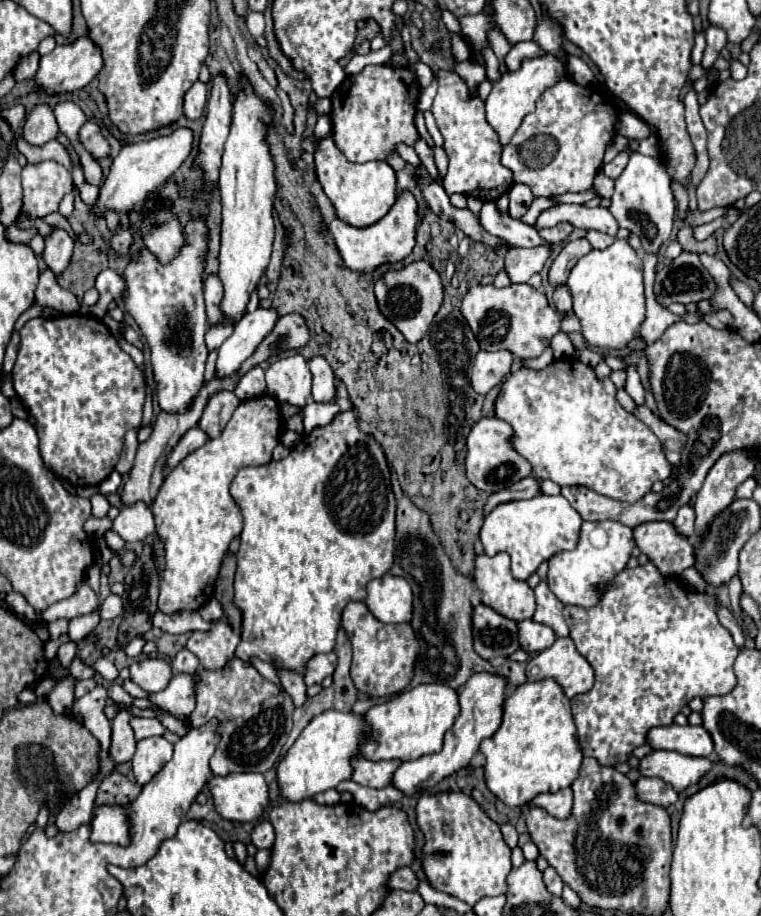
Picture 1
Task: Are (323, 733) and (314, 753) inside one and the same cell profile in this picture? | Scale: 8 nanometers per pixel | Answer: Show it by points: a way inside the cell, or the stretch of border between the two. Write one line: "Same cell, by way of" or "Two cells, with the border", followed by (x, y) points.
Same cell, by way of (322, 744)

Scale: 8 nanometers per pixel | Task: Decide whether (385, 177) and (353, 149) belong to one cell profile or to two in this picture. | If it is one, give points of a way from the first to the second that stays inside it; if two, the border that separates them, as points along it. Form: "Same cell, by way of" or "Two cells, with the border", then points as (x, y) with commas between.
Two cells, with the border (329, 136), (331, 136), (334, 145), (344, 154), (348, 161), (356, 163), (367, 163), (368, 161), (375, 160), (387, 161)

